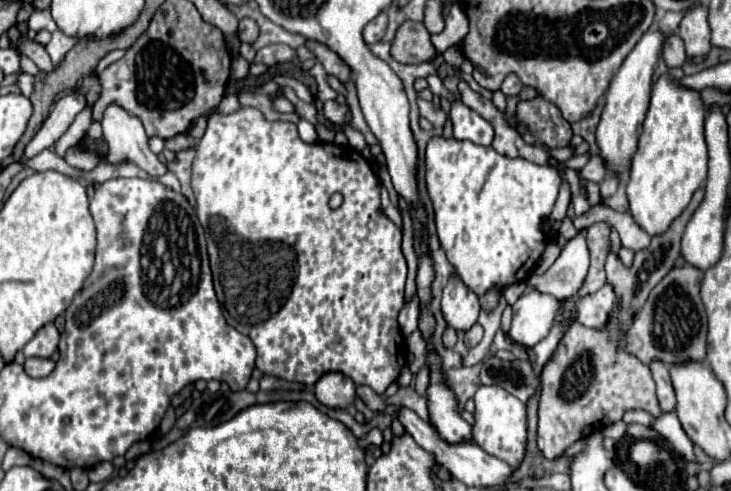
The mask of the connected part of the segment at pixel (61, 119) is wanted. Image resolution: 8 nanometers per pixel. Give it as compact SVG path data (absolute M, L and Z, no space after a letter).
M81 93L63 95L61 99L57 99L55 109L47 117L47 121L43 123L43 127L35 135L35 139L31 139L31 143L27 145L27 149L25 149L25 153L21 157L21 163L27 165L27 161L33 159L35 155L39 155L43 149L53 147L55 141L69 129L69 125L75 121L77 113L83 111L85 105L87 103L85 103L85 97Z

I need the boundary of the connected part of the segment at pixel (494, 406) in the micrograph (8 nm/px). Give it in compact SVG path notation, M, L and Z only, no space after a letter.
M481 385L473 399L475 399L475 425L473 425L475 443L483 447L489 455L503 459L513 469L517 469L525 457L527 445L525 405L499 385Z

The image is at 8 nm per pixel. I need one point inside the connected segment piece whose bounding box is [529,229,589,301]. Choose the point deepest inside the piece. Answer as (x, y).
(565, 277)

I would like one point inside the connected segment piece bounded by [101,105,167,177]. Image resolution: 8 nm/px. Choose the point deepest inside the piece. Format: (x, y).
(126, 138)

